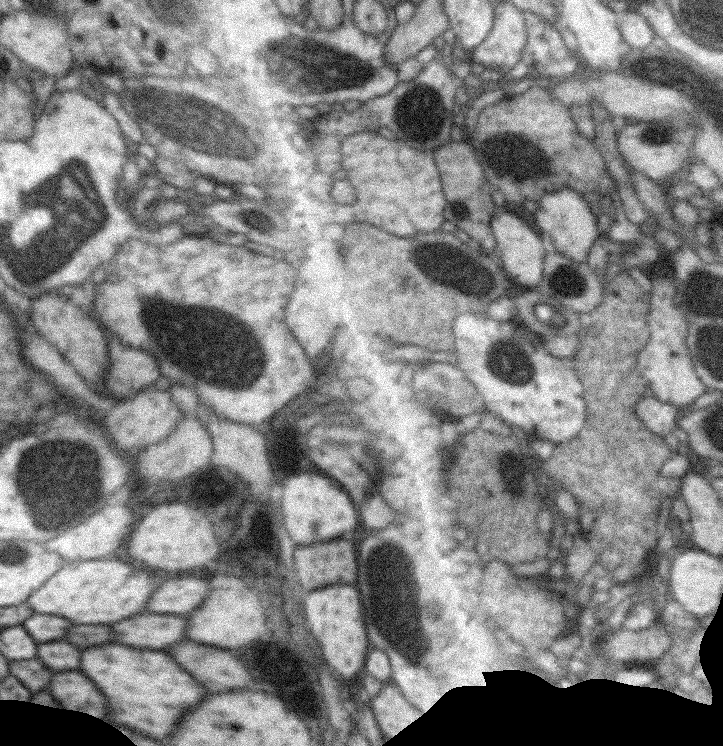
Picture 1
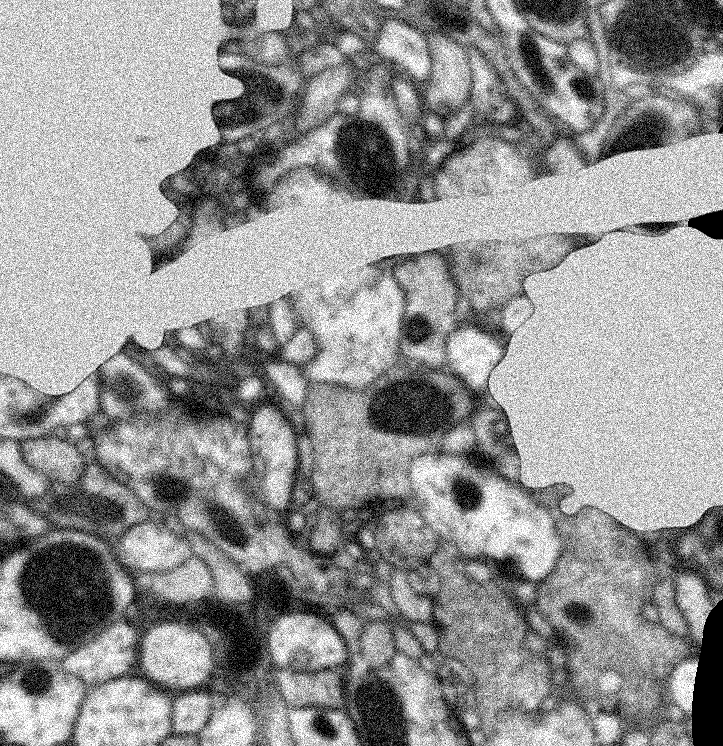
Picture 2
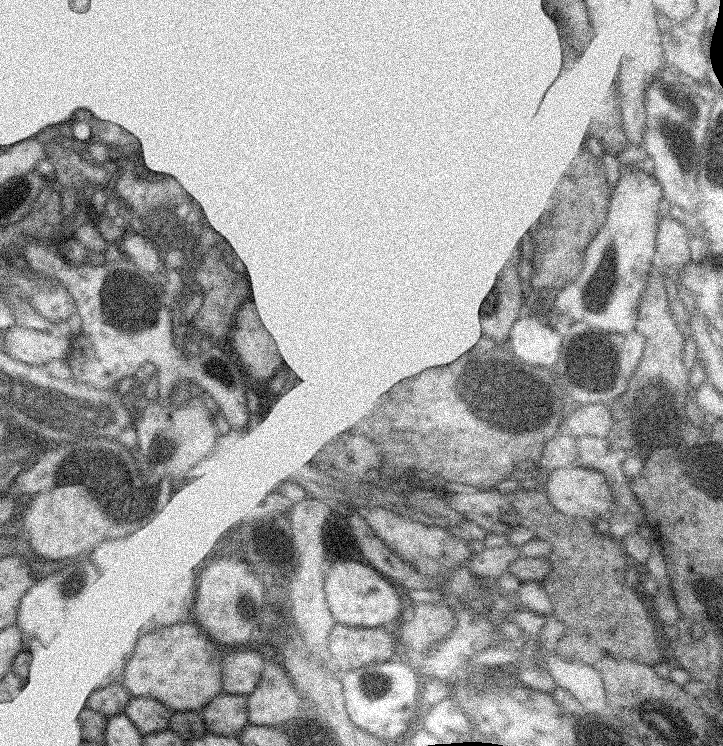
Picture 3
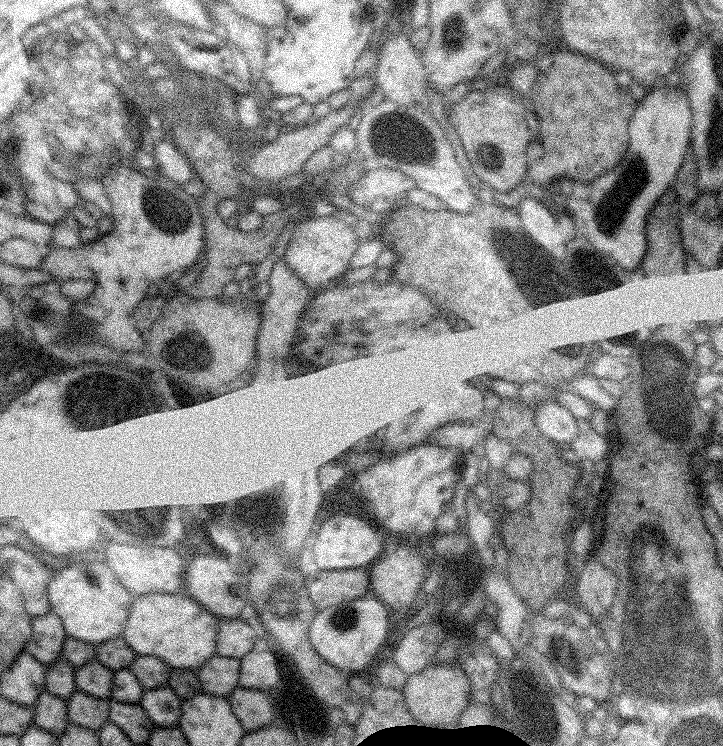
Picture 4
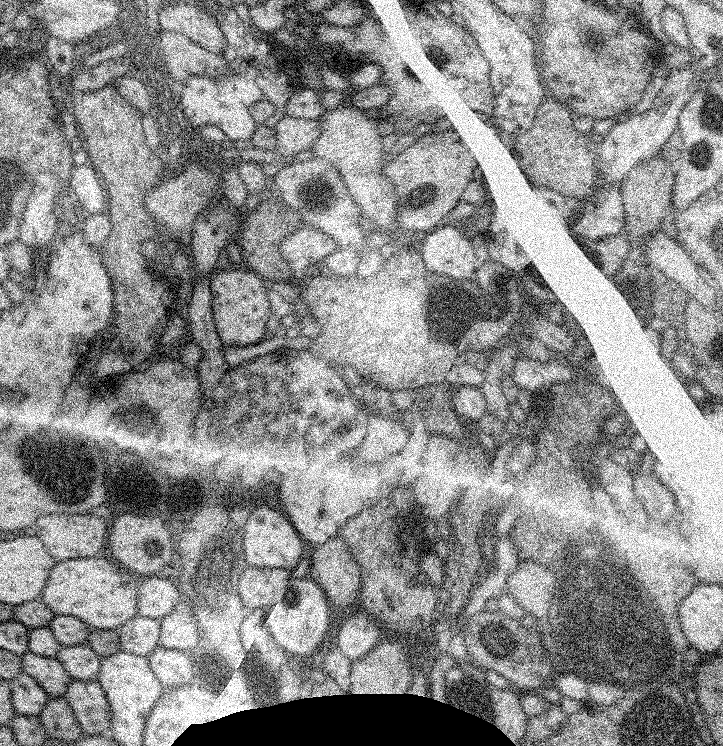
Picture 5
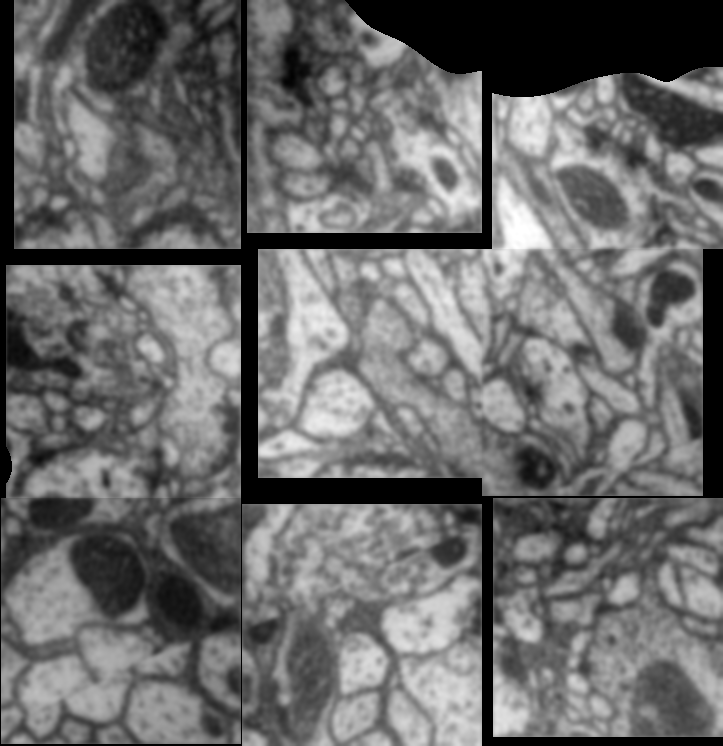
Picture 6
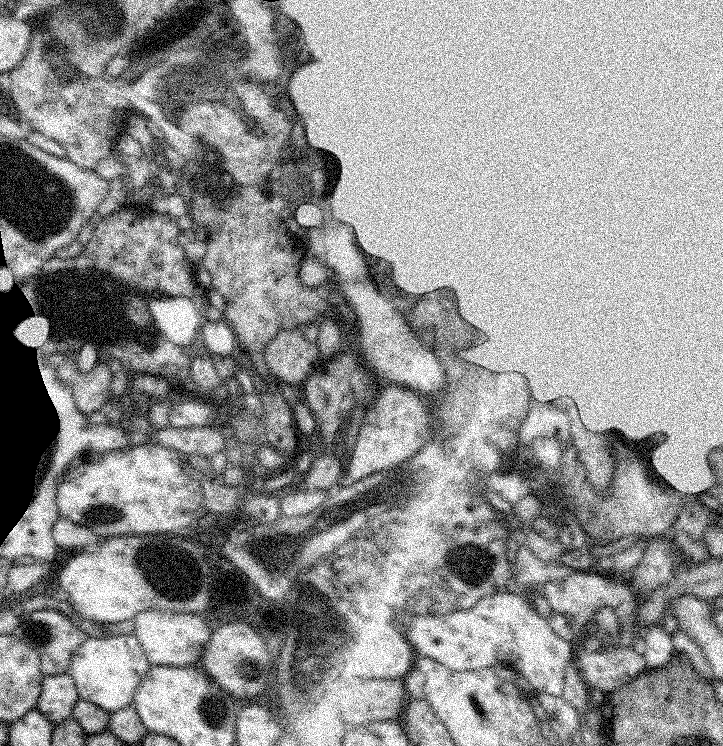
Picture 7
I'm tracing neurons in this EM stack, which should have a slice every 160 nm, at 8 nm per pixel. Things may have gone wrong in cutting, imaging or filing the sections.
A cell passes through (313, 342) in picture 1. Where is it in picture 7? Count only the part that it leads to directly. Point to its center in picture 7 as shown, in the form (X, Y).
(391, 430)

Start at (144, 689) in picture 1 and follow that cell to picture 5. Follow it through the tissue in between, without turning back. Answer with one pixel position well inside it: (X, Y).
(132, 689)

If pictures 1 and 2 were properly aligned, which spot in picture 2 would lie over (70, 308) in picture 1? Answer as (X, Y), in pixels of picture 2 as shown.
(64, 450)

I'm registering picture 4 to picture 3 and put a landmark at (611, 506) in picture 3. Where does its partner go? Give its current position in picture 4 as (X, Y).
(576, 437)

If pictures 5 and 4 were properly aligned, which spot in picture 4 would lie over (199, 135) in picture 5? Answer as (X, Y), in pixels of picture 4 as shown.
(284, 112)

